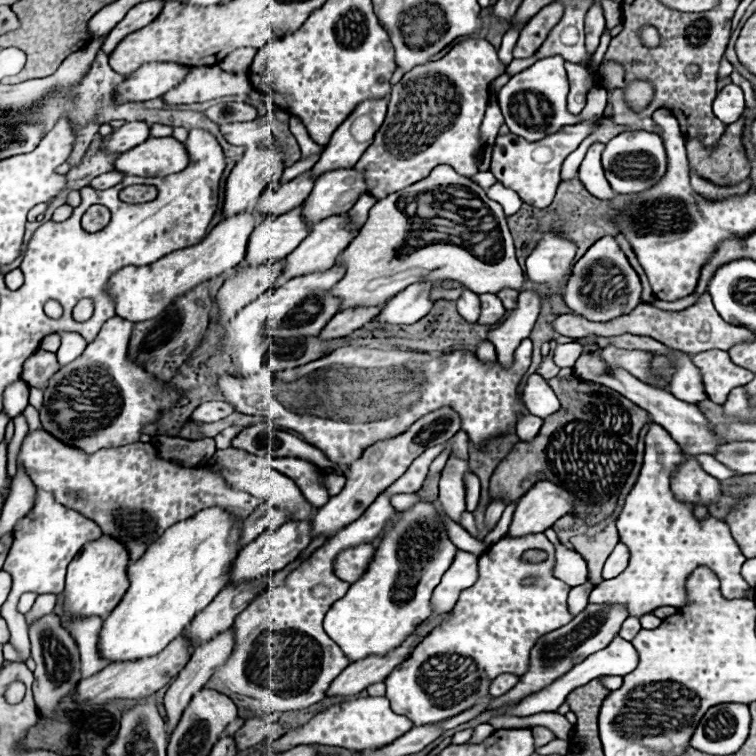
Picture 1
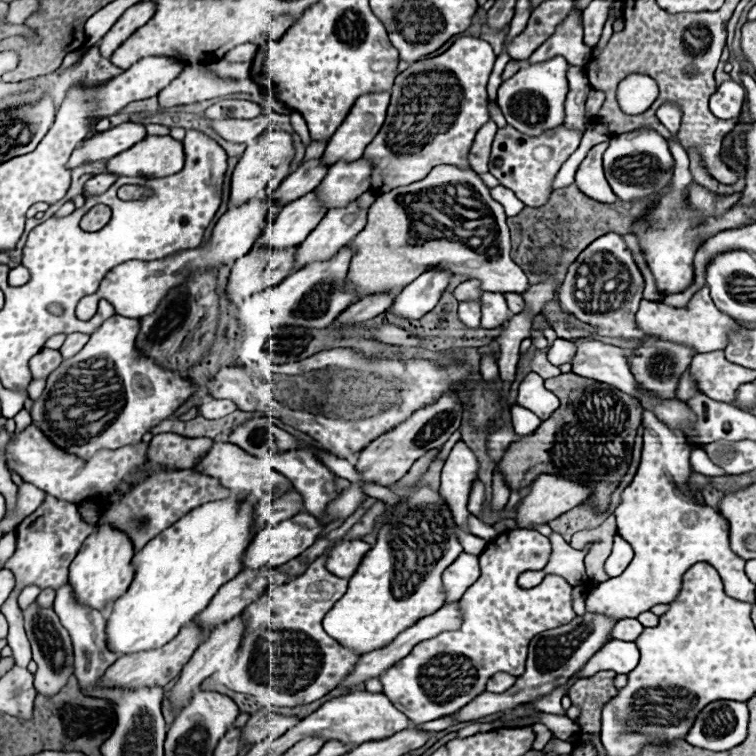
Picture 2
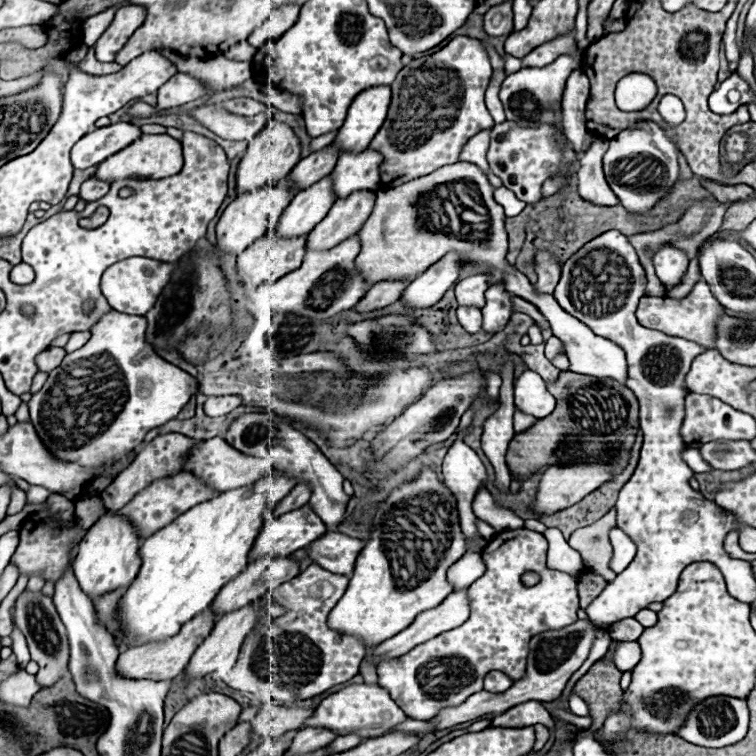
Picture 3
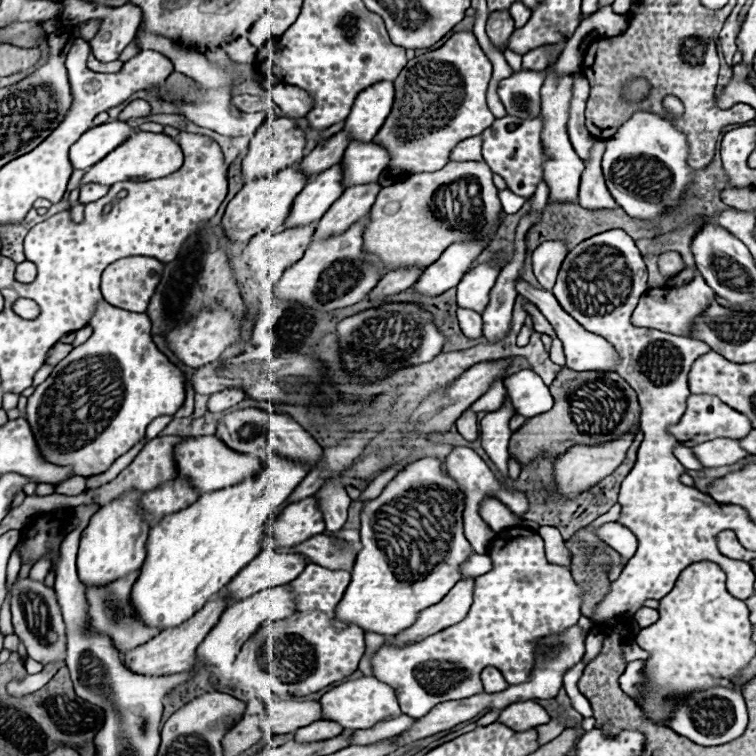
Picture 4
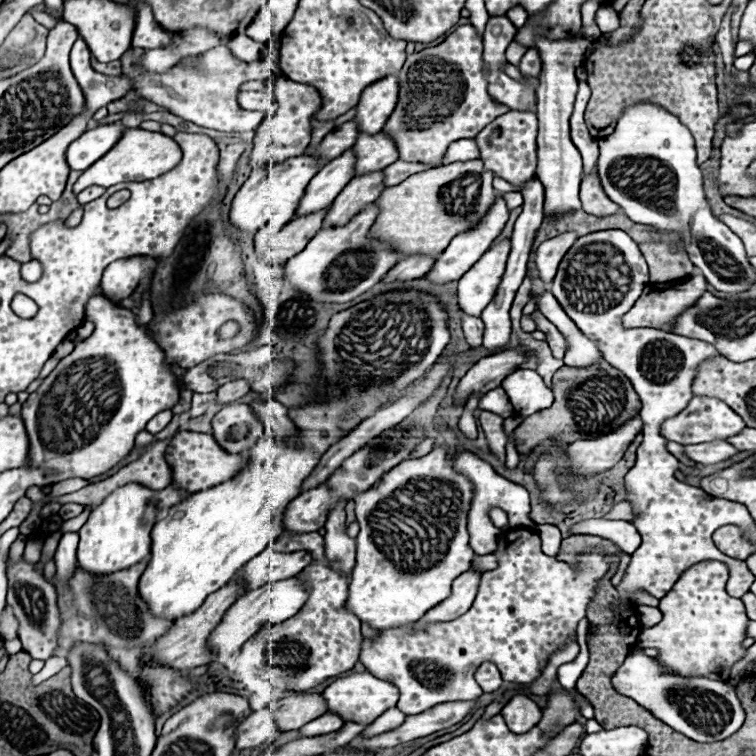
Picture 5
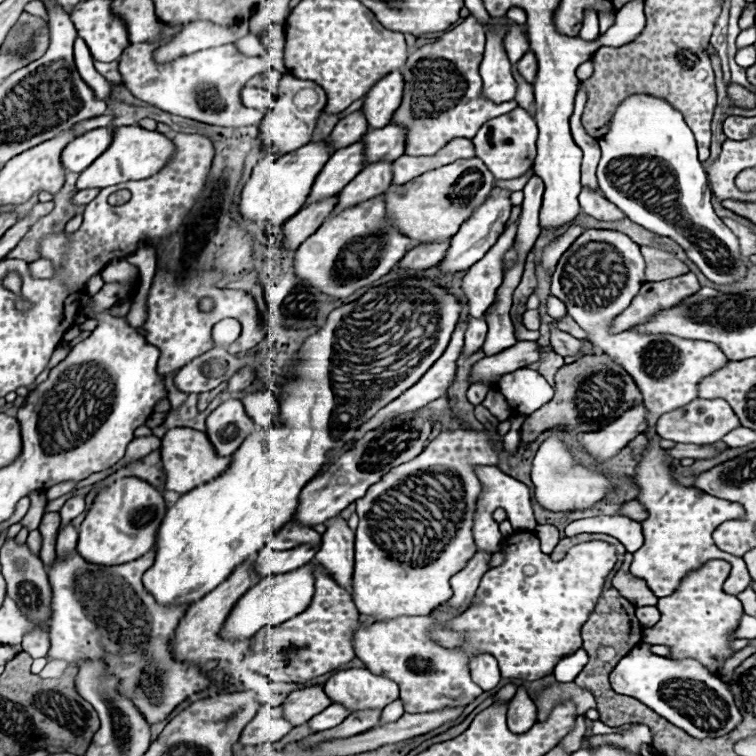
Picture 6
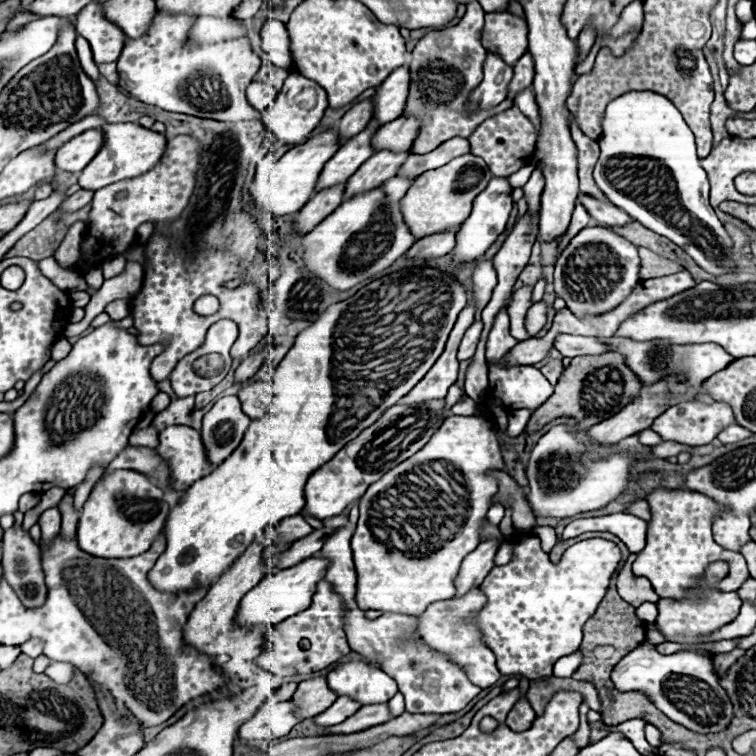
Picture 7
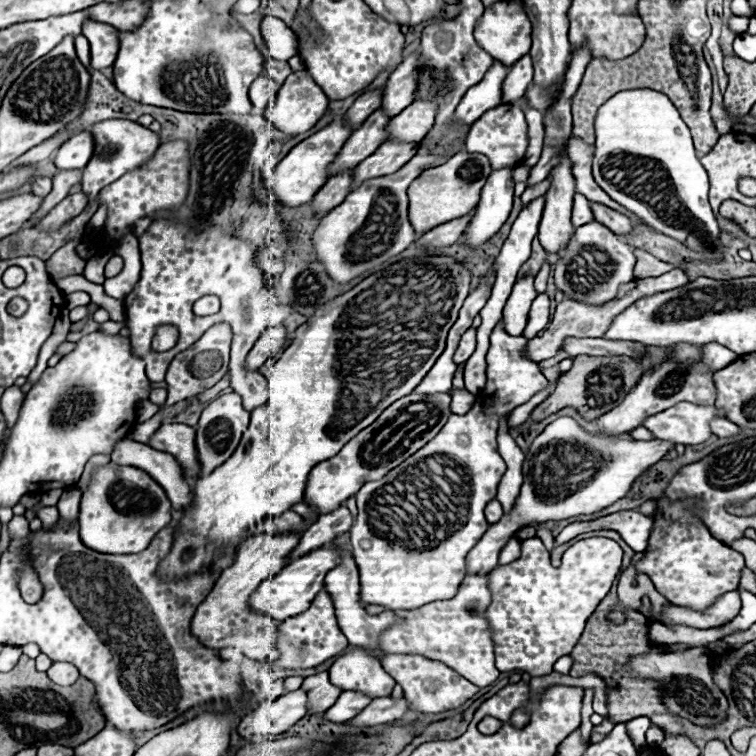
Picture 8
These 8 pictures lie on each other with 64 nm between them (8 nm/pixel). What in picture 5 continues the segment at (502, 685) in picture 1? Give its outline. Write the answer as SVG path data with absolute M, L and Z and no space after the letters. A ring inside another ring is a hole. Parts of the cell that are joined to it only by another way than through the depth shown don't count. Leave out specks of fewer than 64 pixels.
M482 662L474 676L476 676L476 682L482 686L484 692L494 692L502 686L502 678L500 678L500 672L494 666L494 662Z

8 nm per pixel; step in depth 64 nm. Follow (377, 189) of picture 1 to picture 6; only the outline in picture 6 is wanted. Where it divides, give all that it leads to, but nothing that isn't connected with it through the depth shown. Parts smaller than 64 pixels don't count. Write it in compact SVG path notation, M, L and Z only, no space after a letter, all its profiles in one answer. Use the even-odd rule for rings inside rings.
M468 14L462 24L452 28L450 32L442 32L434 38L434 42L428 42L416 52L408 56L406 66L402 68L404 74L404 98L400 108L394 112L392 122L406 124L408 136L406 136L406 154L408 156L432 156L440 148L444 148L454 138L472 138L482 124L486 124L490 118L496 118L498 114L506 114L517 107L516 101L494 104L482 96L482 78L478 74L482 54L484 54L484 26Z

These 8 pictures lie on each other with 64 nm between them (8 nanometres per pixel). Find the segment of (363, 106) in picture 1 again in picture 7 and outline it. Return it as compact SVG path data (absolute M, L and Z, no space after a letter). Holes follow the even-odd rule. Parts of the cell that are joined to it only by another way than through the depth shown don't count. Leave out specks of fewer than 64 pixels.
M408 64L396 68L376 90L374 98L374 118L384 124L402 114L402 106L406 106L406 94L410 90L410 68Z

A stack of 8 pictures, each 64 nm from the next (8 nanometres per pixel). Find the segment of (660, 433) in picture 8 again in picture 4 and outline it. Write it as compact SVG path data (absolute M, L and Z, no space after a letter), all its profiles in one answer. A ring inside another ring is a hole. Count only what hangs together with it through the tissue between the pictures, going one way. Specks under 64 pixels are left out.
M690 394L688 408L682 414L680 422L670 426L670 434L674 438L678 438L678 442L688 446L688 448L692 448L696 444L702 444L702 442L708 442L708 440L714 440L714 438L734 438L734 440L738 440L738 438L744 438L750 430L752 430L752 424L744 414L732 410L722 400L718 400L716 396L710 396L710 394Z

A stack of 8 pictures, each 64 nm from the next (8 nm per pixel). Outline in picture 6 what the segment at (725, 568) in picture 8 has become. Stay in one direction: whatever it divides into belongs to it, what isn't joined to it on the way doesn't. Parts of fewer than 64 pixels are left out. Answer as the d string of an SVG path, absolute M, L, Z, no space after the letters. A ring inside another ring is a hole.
M654 440L648 442L648 450L642 456L644 458L636 470L634 480L640 486L640 494L636 500L640 500L646 506L648 518L642 522L644 546L634 552L630 572L636 578L646 580L650 590L658 598L662 598L674 594L682 578L688 572L694 572L700 566L704 566L708 560L726 560L732 564L732 572L724 582L724 590L728 594L740 594L752 582L746 564L740 556L722 552L712 540L712 530L724 520L740 518L744 514L742 506L734 502L724 502L720 498L712 498L710 494L704 494L702 490L692 486L678 486L670 476L672 458L668 458Z

